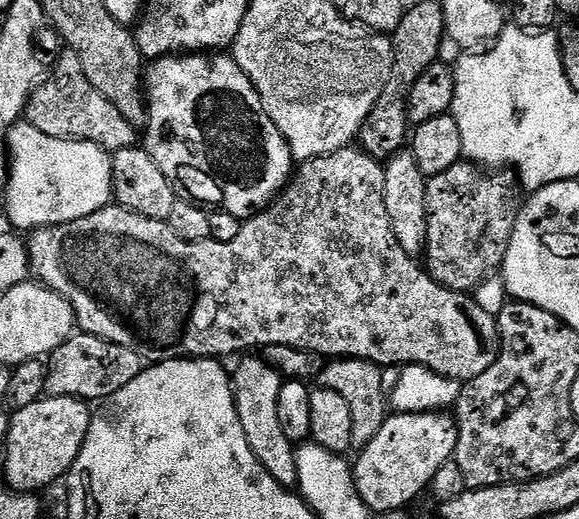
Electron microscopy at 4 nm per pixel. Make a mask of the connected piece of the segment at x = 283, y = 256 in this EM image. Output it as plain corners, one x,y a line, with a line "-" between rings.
350,146
332,152
330,156
320,156
306,160
296,169
295,175
285,185
285,191
257,216
242,223
239,238
235,242
215,242
212,238
200,241
184,240
172,226
164,220
147,218
130,208
110,206
101,208
87,218
75,222
54,224
52,228
38,228
28,237
29,267
32,275
46,288
55,290
67,302
71,302
75,324
86,336
98,336
110,340
112,344
135,350
146,361
184,360
186,358
226,358
236,352
248,353
250,350
263,350
272,344
295,346
303,350
318,352
326,358
348,358
369,360
378,366
399,364
398,366
417,365
429,367
435,374
446,376
458,382
468,382
479,378
497,361
501,350
501,335
497,332
497,318
487,314
483,306
472,295
456,292
435,283
428,271
419,267
414,257
399,246
392,230
384,201
384,176
386,165
362,152
360,147

